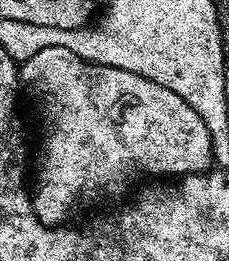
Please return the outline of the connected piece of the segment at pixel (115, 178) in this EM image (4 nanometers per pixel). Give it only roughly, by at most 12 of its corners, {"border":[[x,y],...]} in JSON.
{"border":[[46,47],[19,66],[44,116],[32,210],[60,227],[139,173],[200,175],[182,95]]}

